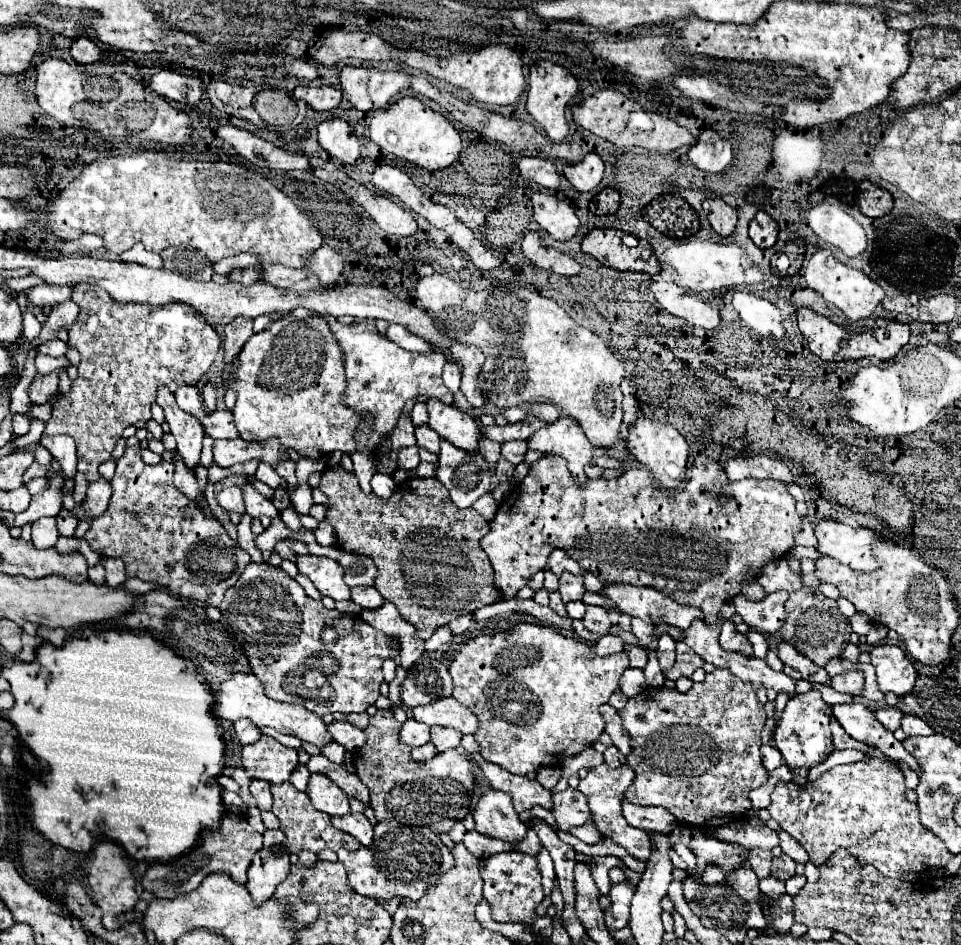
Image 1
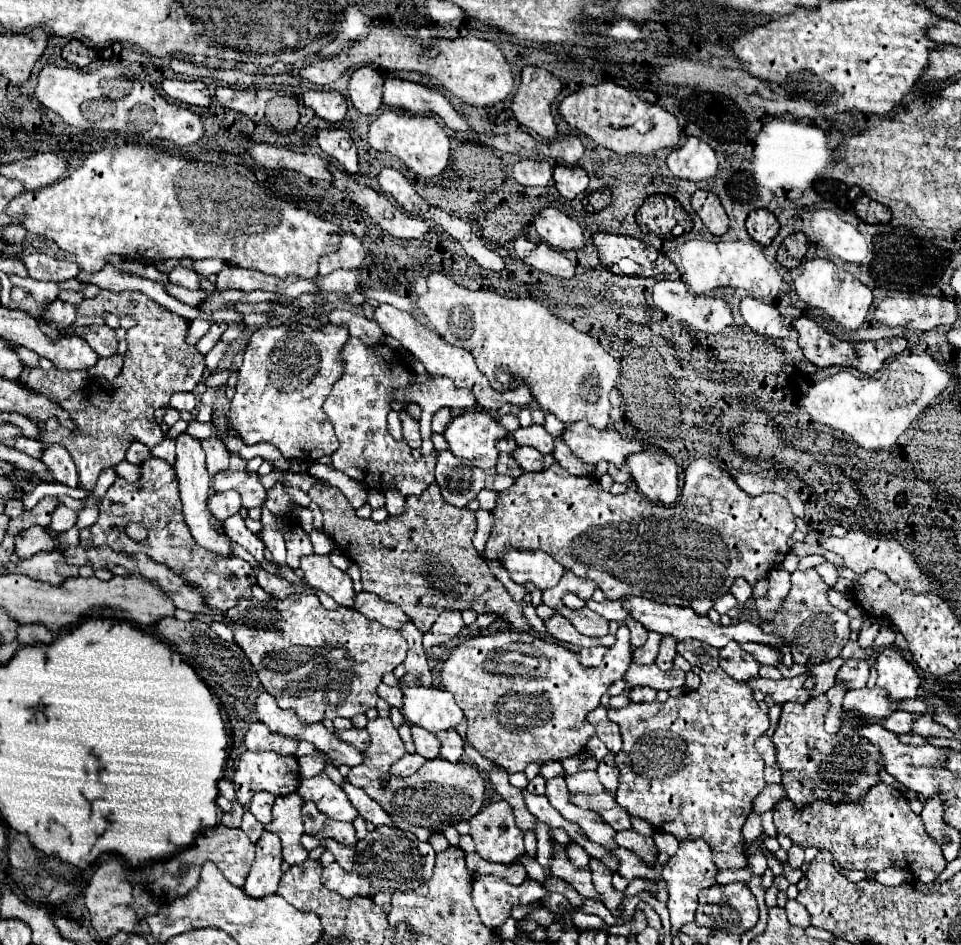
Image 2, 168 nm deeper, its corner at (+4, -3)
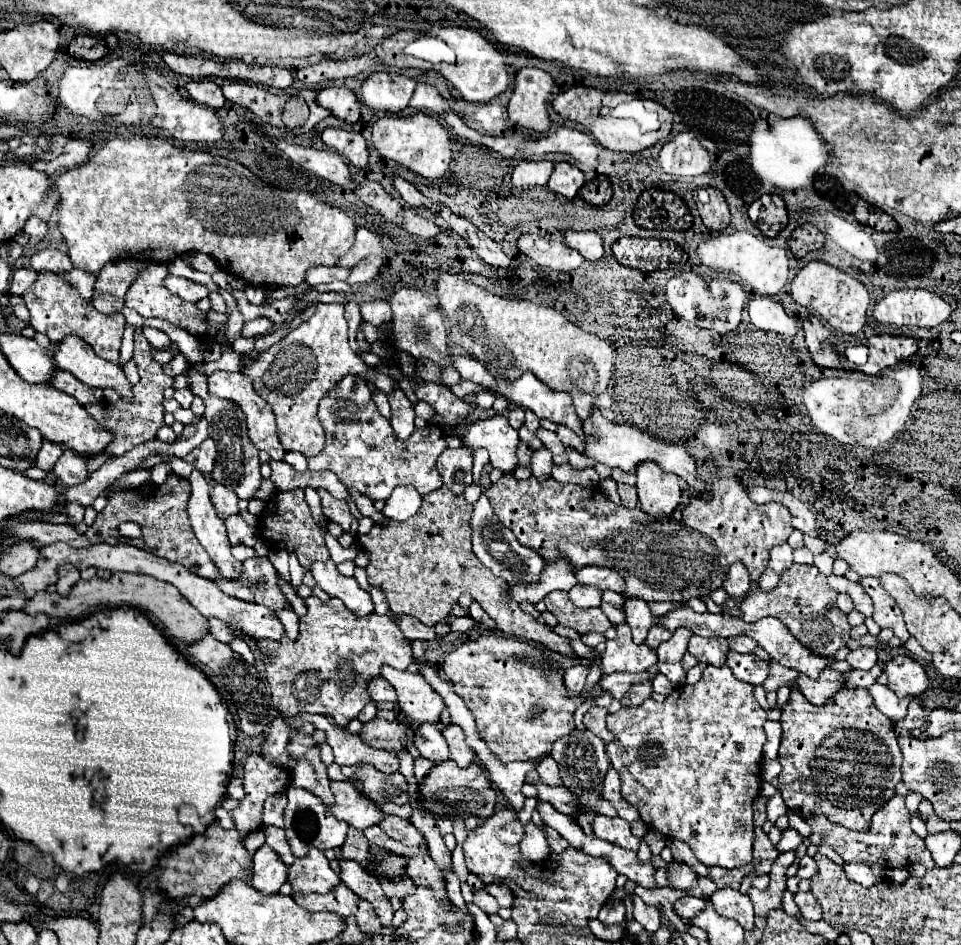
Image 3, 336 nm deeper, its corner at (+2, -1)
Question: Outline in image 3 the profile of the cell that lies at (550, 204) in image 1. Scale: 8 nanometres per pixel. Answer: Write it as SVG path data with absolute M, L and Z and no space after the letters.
M566 230L564 242L578 250L586 260L600 260L604 250L602 250L602 238L598 232L576 232L576 230Z

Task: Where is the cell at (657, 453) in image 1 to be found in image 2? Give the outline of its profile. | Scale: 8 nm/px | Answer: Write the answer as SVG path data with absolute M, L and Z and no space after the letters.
M646 450L632 454L626 466L646 500L672 504L678 498L678 466L666 452Z

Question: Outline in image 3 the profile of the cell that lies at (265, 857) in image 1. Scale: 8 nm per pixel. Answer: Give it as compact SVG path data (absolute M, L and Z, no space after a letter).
M260 846L254 854L254 876L252 876L252 886L264 894L276 894L280 886L286 882L288 868L282 862L282 858L268 846Z

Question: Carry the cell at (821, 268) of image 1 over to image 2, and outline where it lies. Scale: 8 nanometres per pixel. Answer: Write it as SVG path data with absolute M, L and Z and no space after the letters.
M814 258L804 264L804 272L794 280L794 288L802 302L812 308L820 308L826 316L830 316L846 330L858 330L872 306L872 292L868 286L856 280L850 272L840 270L834 262L822 258Z

